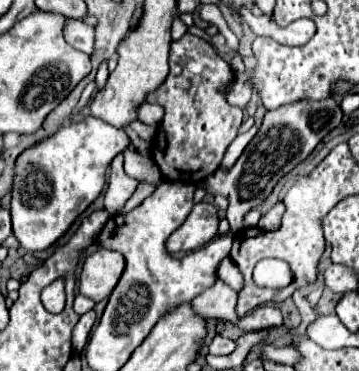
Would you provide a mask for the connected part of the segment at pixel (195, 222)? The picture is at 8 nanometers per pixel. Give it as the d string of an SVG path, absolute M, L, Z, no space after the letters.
M196 203L188 219L170 235L166 247L170 253L194 251L212 241L218 233L218 209L210 203Z

